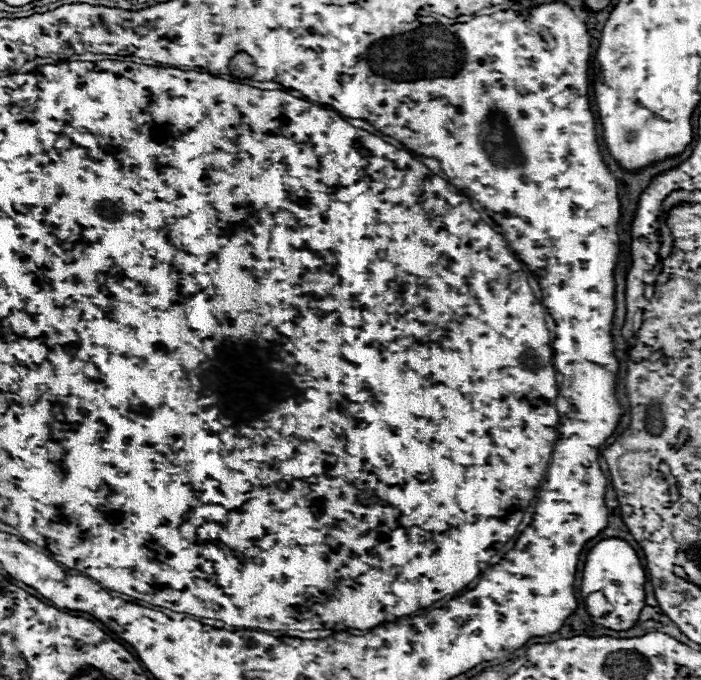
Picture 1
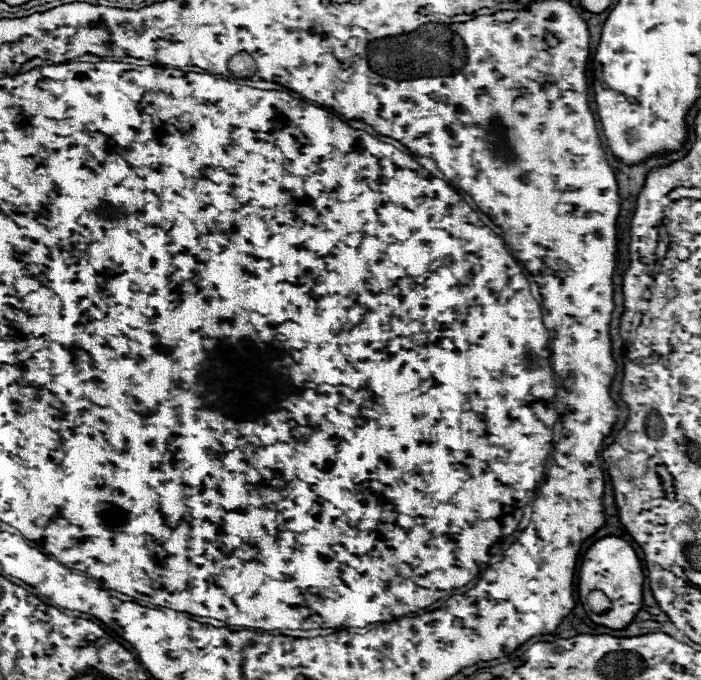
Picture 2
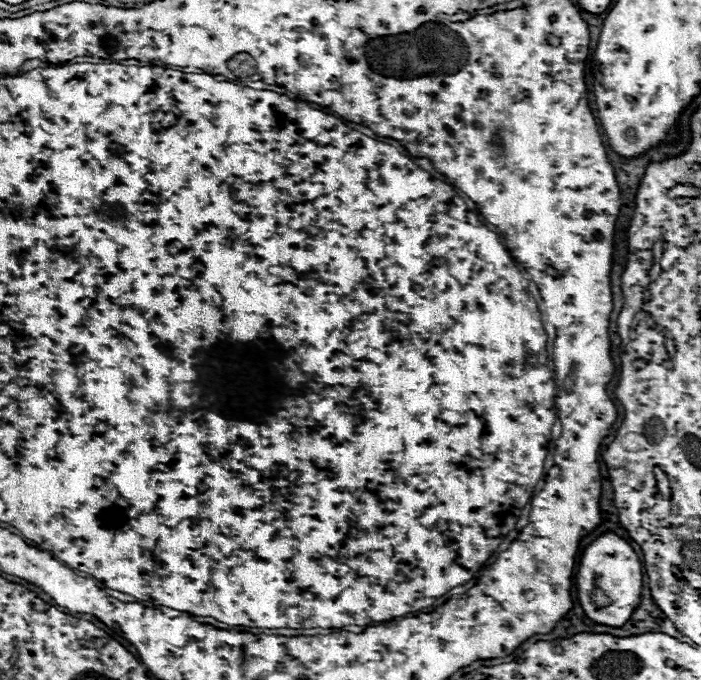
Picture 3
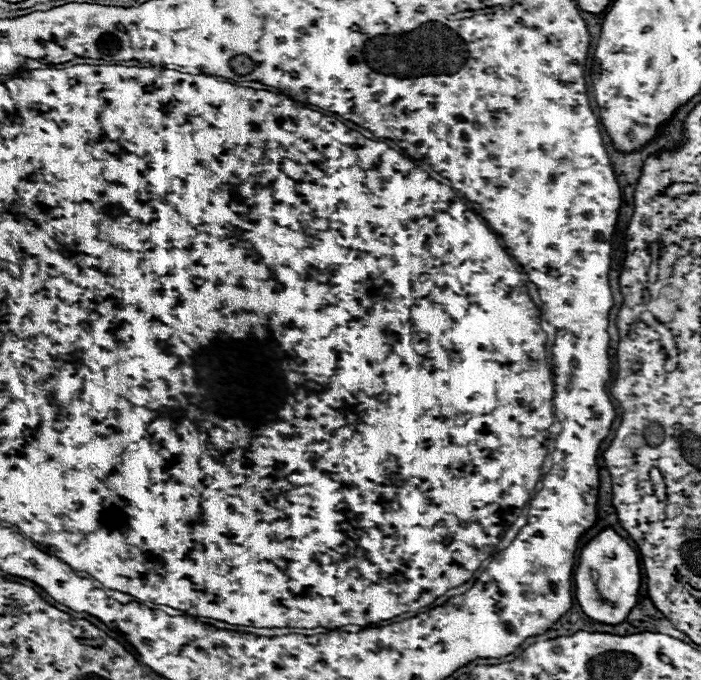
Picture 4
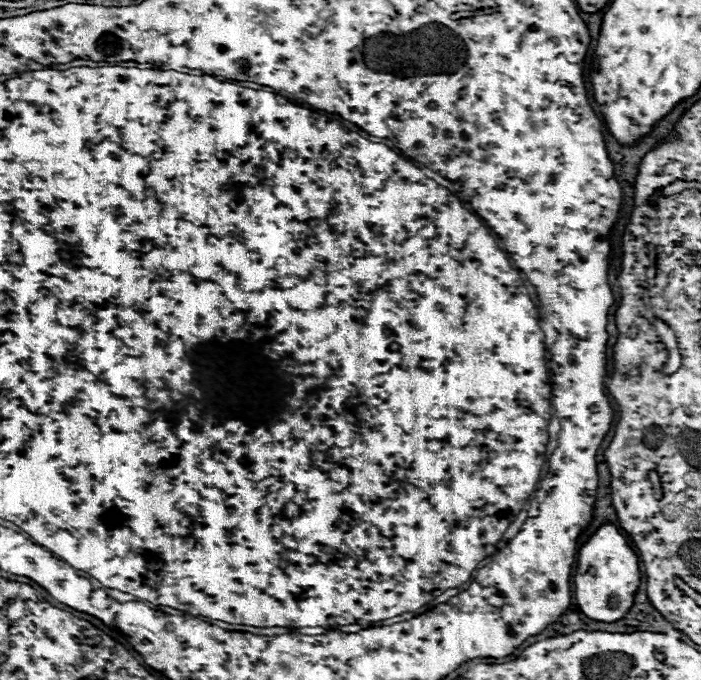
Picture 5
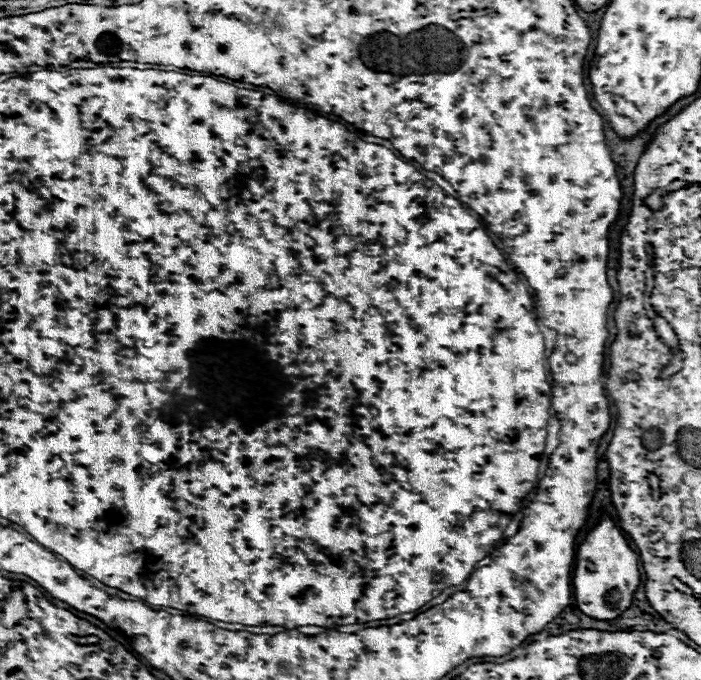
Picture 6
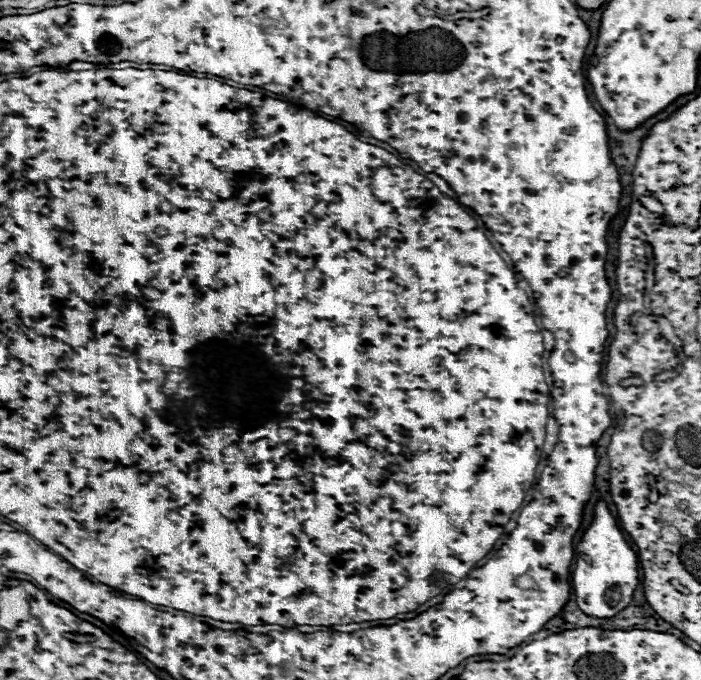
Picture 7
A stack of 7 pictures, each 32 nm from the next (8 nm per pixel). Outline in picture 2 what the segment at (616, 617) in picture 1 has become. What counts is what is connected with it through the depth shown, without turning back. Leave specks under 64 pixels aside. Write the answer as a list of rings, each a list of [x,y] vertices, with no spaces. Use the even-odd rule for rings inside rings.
[[[606,536],[586,550],[584,562],[580,568],[580,584],[578,584],[580,600],[586,604],[586,596],[592,590],[602,590],[612,602],[612,608],[604,612],[602,616],[590,616],[592,622],[614,628],[614,630],[626,628],[636,618],[638,610],[642,608],[642,584],[644,584],[642,562],[626,540],[616,536]]]

